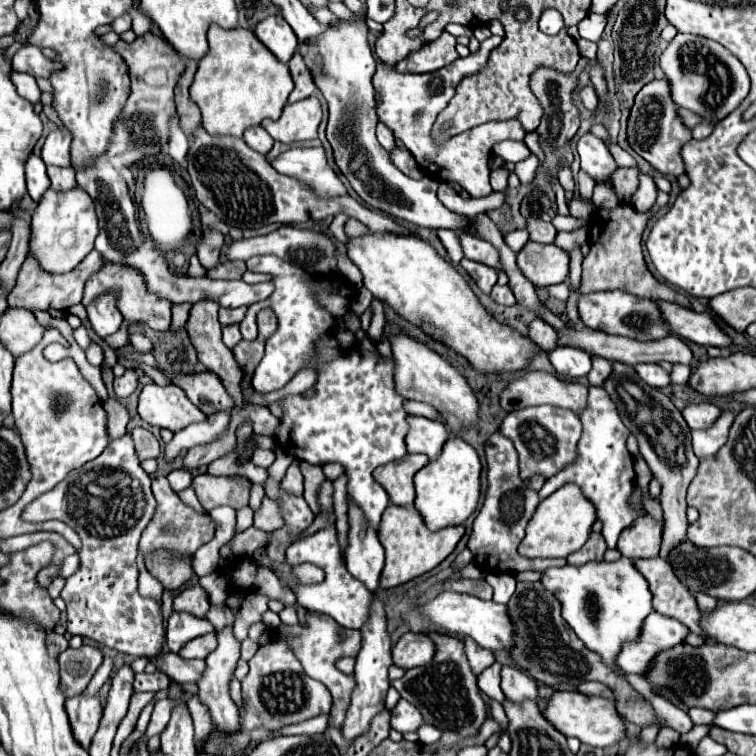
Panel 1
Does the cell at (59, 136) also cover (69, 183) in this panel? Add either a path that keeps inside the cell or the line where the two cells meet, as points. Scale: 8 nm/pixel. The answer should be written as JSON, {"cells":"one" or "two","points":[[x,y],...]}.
{"cells":"two","points":[[47,166],[72,168]]}

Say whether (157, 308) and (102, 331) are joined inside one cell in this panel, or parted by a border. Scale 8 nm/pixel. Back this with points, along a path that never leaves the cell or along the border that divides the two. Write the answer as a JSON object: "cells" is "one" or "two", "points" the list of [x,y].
{"cells":"two","points":[[117,296],[117,307],[123,316],[123,322],[119,330],[109,335],[106,340]]}

